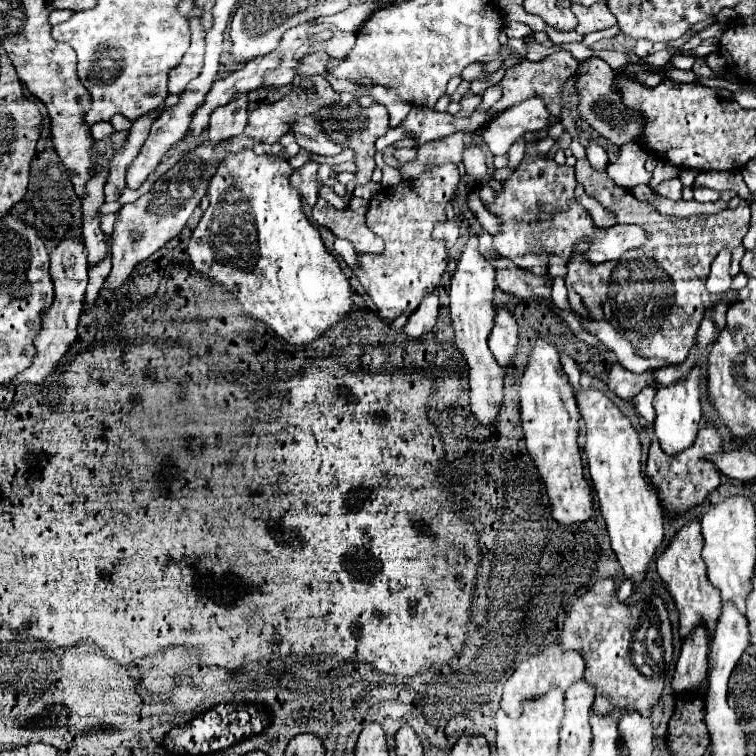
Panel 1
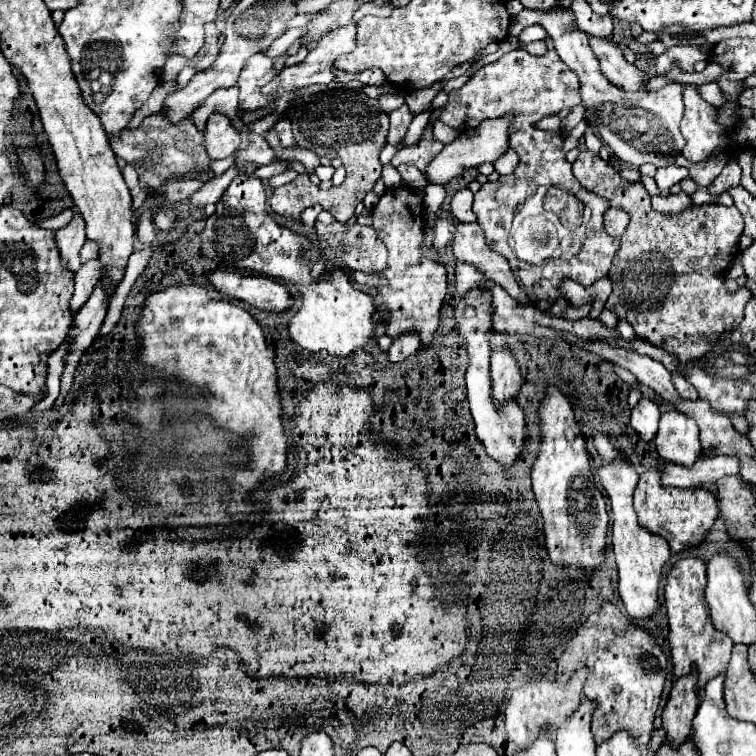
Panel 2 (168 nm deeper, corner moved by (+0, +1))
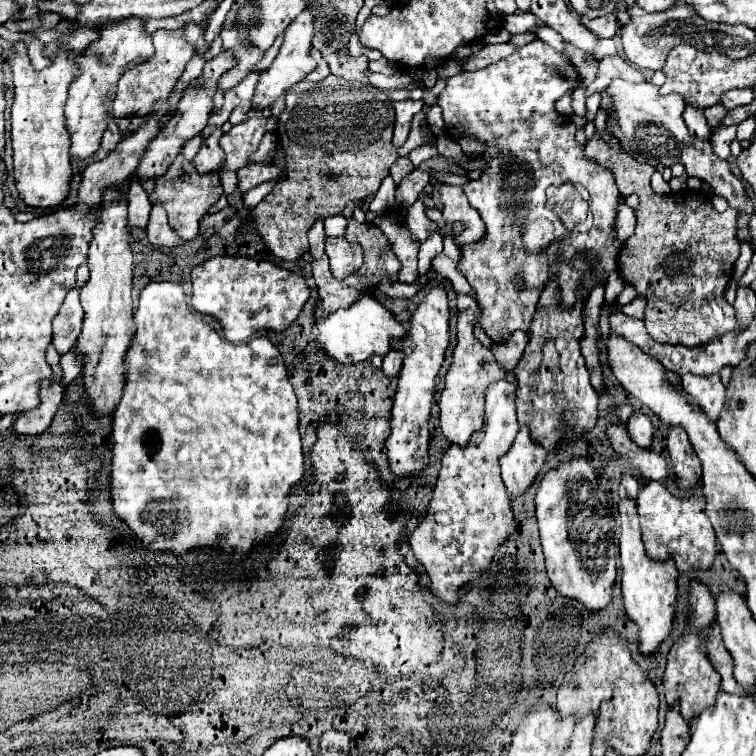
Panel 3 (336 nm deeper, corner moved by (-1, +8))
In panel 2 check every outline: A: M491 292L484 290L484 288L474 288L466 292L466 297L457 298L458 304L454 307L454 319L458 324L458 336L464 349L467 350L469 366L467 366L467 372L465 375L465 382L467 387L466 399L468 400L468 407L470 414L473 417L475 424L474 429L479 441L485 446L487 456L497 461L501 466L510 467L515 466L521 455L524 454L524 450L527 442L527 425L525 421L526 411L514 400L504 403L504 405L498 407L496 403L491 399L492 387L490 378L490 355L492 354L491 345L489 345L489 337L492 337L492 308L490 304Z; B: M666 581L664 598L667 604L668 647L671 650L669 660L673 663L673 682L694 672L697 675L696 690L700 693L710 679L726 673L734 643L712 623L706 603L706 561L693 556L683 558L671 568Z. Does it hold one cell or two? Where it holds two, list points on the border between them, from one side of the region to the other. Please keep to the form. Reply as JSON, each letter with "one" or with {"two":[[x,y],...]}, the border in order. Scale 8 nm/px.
{"A":"one","B":"one"}

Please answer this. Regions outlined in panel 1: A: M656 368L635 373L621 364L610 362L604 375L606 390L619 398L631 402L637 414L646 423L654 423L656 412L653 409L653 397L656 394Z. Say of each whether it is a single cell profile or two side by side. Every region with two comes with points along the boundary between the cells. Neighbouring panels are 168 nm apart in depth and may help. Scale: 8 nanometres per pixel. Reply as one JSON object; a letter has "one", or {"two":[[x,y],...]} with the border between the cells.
{"A":{"two":[[654,386],[643,387],[631,401]]}}

